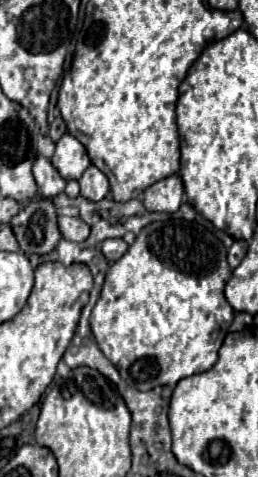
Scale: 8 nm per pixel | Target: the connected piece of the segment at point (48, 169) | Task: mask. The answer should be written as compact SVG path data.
M36 156L36 162L32 166L32 172L34 172L34 178L36 178L36 184L42 192L42 196L46 198L54 198L56 194L64 192L64 186L66 186L66 180L60 176L60 172L52 166L52 162L44 156Z

